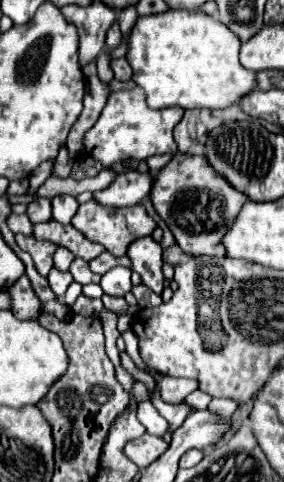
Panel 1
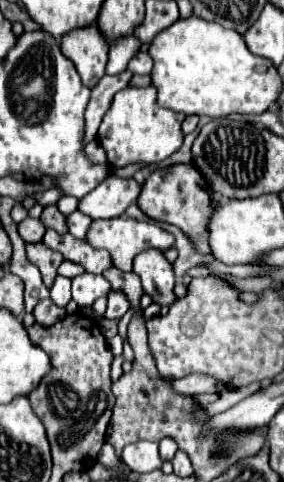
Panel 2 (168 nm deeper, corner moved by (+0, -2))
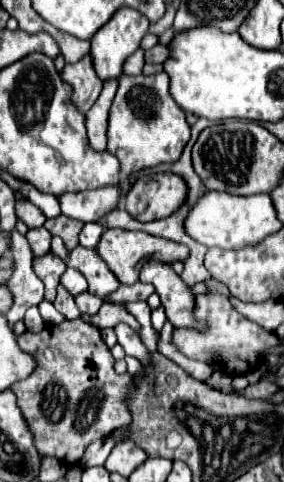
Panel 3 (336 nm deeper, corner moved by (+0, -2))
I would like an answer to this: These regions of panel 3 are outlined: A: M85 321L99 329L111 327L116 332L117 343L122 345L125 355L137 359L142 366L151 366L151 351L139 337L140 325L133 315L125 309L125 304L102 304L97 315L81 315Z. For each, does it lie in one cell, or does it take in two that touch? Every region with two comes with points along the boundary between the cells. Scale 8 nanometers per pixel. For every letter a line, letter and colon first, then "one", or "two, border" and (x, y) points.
A: two, border (112, 327), (119, 321), (125, 322), (138, 334)

